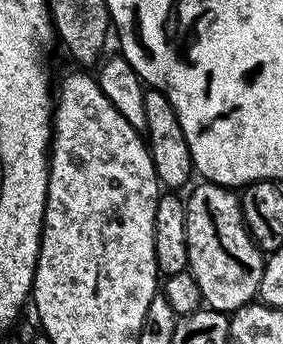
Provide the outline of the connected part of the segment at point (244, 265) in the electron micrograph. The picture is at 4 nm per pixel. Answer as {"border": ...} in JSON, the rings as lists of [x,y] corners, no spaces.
{"border":[[[203,180],[197,181],[197,186],[191,187],[192,195],[187,195],[186,198],[186,244],[188,245],[188,270],[194,280],[197,282],[198,292],[200,293],[203,305],[210,310],[223,310],[225,312],[231,312],[248,305],[259,295],[260,285],[262,284],[262,272],[264,271],[264,264],[266,261],[265,255],[260,249],[252,242],[252,237],[248,235],[248,228],[244,225],[244,217],[242,216],[242,208],[240,207],[240,199],[237,191],[234,189],[228,190],[227,185],[219,186],[213,182],[205,182]]]}

